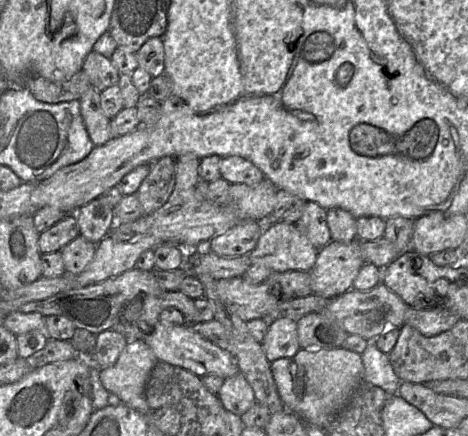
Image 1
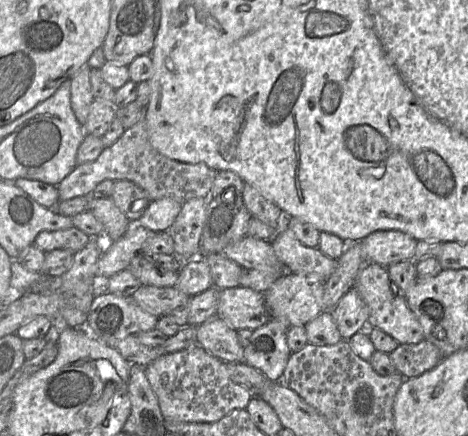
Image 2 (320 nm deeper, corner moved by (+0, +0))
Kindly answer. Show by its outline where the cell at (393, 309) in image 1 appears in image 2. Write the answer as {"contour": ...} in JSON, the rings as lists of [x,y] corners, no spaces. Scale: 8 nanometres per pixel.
{"contour":[[[241,286],[219,291],[216,316],[235,331],[254,331],[272,320],[266,308],[264,293]]]}

